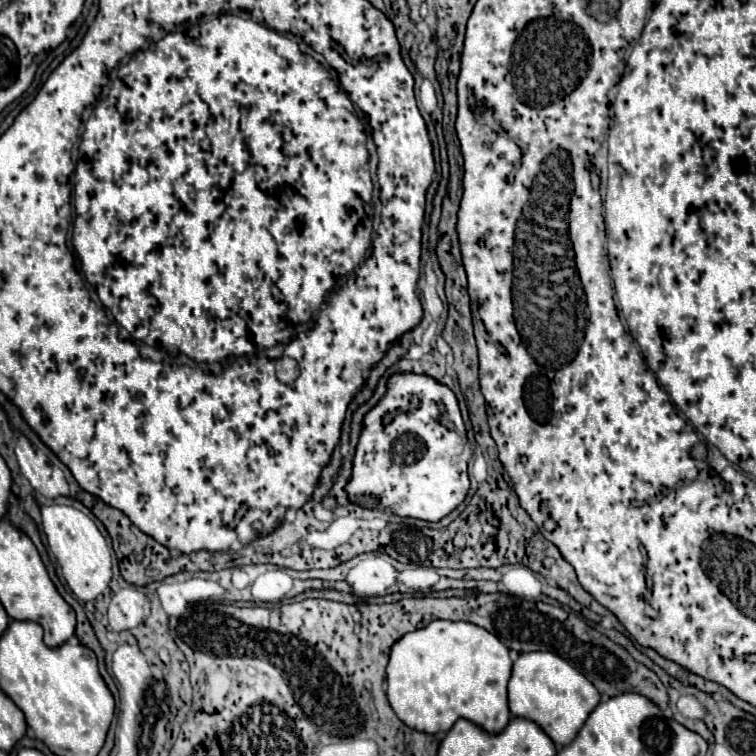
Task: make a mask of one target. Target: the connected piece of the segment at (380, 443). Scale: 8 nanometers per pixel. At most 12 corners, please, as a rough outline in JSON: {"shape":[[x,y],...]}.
{"shape":[[394,374],[362,420],[352,504],[438,522],[472,454],[454,392]]}

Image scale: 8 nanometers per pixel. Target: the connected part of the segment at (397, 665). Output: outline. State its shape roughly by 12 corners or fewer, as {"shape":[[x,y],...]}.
{"shape":[[468,622],[402,636],[396,716],[426,734],[510,722],[508,648]]}

